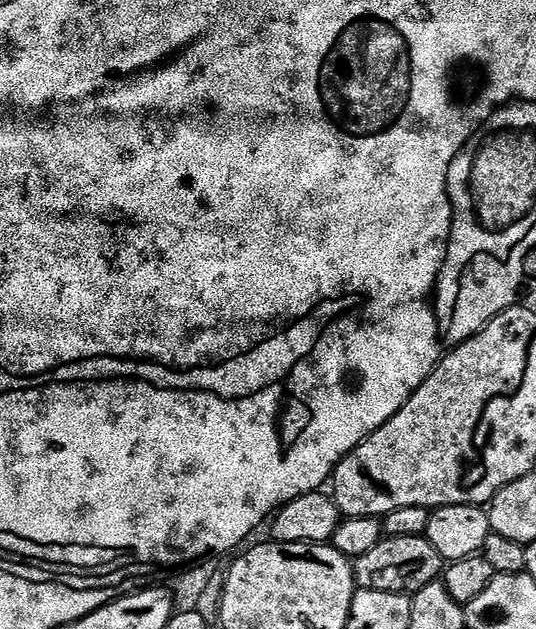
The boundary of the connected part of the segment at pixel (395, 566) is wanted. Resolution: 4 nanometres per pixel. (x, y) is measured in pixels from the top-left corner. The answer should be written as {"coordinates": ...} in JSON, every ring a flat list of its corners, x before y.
{"coordinates":[[424,535,418,537,384,537,374,549,355,556,352,563,352,575,356,586,361,591,377,591,378,593,398,593,409,597,423,589,426,585,437,582,441,578,446,561,430,545]]}

